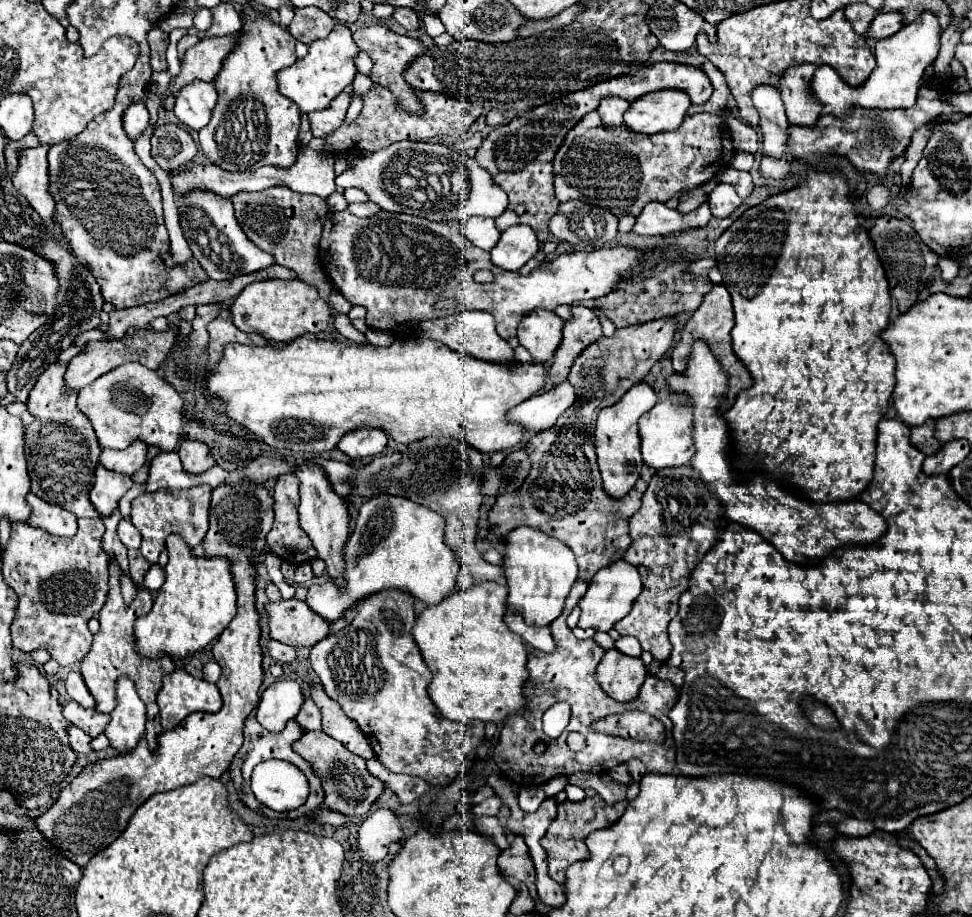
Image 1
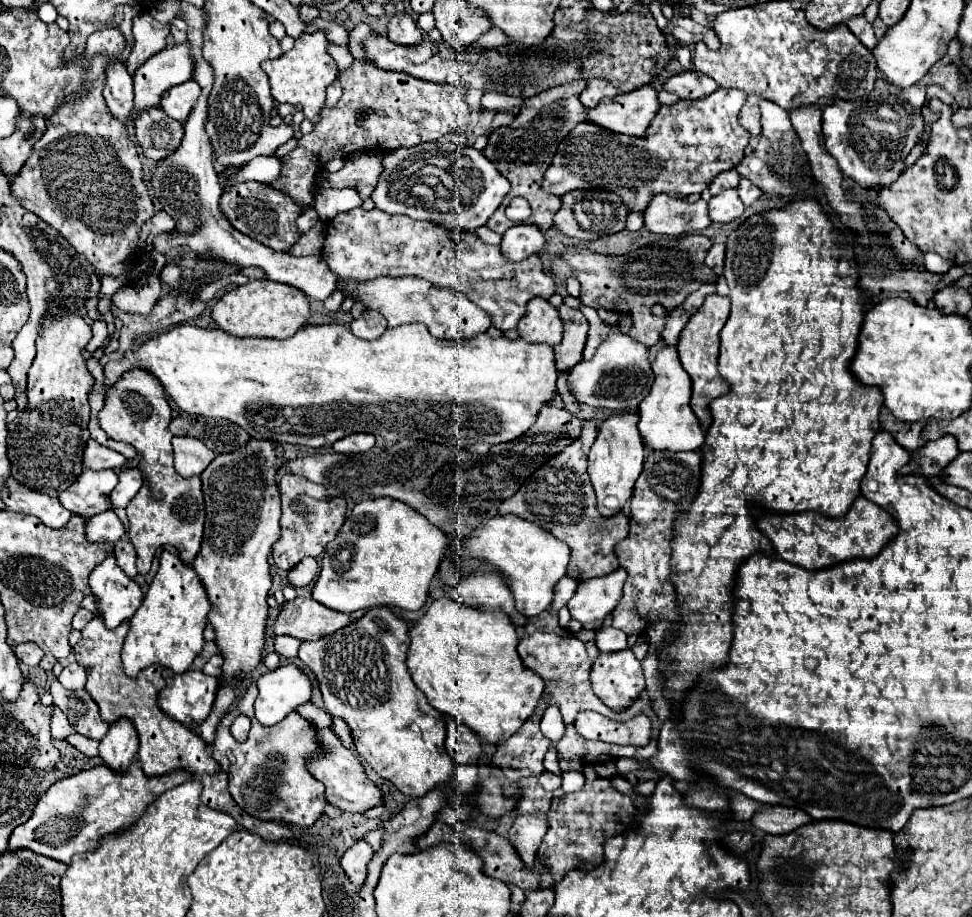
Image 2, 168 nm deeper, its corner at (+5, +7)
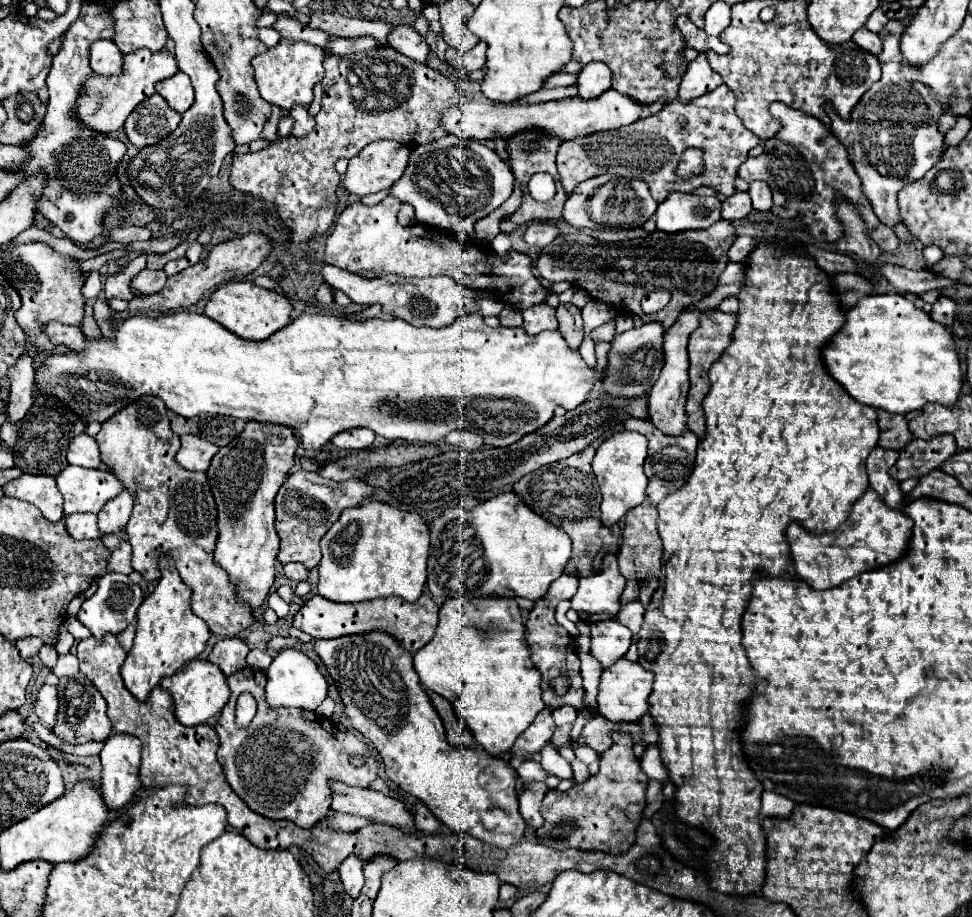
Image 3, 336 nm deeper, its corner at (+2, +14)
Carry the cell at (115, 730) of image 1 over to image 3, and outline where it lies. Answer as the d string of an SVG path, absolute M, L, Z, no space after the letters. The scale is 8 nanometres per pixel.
M112 734L100 752L102 758L102 796L108 800L108 808L122 808L130 804L136 796L136 792L142 788L138 780L138 768L140 768L140 750L142 744L132 734Z

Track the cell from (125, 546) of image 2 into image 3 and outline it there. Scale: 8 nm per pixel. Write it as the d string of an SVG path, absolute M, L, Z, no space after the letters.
M122 540L118 548L110 554L108 560L108 572L120 572L120 574L130 574L132 572L132 548L128 540Z

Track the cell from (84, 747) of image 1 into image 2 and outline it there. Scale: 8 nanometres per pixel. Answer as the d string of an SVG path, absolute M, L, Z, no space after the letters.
M53 707L53 713L51 713L51 735L55 739L63 739L63 737L67 737L71 733L75 733L75 731L69 725L67 717L63 715L63 711L59 711L59 707Z

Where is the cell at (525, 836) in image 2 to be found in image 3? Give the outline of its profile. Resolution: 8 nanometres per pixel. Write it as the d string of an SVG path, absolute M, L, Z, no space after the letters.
M534 782L530 786L524 788L522 796L520 796L520 814L524 816L524 820L536 830L544 824L544 818L540 814L540 808L542 808L542 800L544 800L544 794L548 792L546 784L542 782Z

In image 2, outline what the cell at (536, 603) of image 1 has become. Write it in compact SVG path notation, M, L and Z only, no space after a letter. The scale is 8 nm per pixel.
M495 515L483 521L469 535L451 535L451 543L437 571L439 581L455 587L455 583L459 583L459 575L469 571L471 563L477 559L485 561L487 567L495 569L499 575L503 575L503 579L507 579L515 599L515 609L525 617L533 617L549 607L553 599L553 587L567 571L569 547L555 539L549 531L517 515Z

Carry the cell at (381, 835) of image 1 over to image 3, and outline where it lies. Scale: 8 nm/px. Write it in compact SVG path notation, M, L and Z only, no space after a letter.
M352 854L352 856L348 856L348 858L340 864L340 868L338 868L340 880L342 880L342 884L344 884L344 890L346 890L352 898L356 898L356 896L360 894L362 886L364 886L362 866L364 866L362 858L358 858L356 854Z

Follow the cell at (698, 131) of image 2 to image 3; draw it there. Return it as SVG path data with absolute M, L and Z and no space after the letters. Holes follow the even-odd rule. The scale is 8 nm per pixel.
M720 84L716 90L692 102L668 102L658 114L612 132L612 140L604 138L604 134L600 142L594 142L594 136L578 136L574 140L566 140L560 144L556 158L560 182L570 194L576 184L588 178L600 174L616 174L644 180L656 202L662 202L674 190L692 192L698 186L710 186L716 192L730 196L734 194L734 178L738 174L738 166L748 158L748 150L760 144L760 138L744 128L742 120L734 112L734 106L736 94L726 84ZM688 148L698 148L702 152L704 170L698 176L680 178L676 174L676 166L682 152Z

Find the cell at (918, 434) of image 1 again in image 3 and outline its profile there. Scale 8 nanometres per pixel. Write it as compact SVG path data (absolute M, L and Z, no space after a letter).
M878 410L880 426L880 444L884 448L900 450L914 440L914 434L908 428L908 416L894 416L886 410Z

